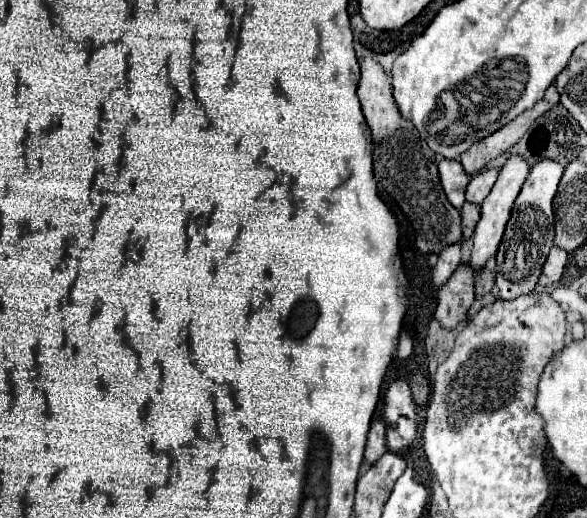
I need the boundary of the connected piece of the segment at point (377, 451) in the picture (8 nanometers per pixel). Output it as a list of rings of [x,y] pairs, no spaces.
[[[381,419],[372,420],[369,439],[367,439],[367,449],[365,449],[365,463],[375,463],[387,451],[385,431],[387,431],[385,421],[381,421]]]

